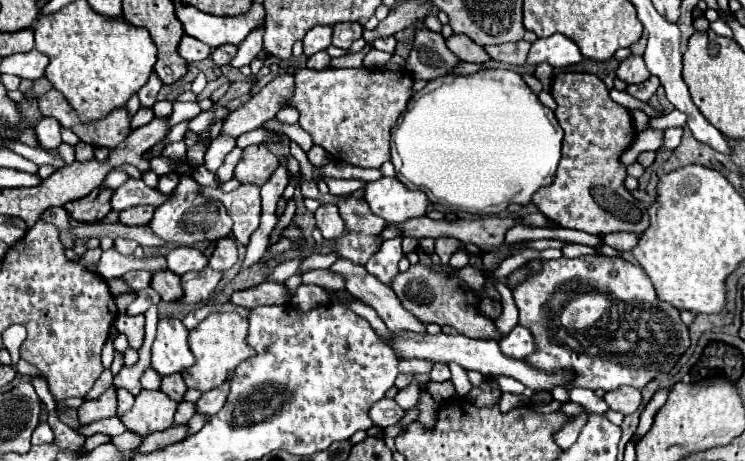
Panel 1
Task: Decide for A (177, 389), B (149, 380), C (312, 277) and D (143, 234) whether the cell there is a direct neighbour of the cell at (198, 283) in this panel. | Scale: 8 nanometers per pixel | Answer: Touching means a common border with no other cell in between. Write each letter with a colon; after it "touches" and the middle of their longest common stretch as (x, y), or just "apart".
A: apart
B: apart
C: apart
D: apart

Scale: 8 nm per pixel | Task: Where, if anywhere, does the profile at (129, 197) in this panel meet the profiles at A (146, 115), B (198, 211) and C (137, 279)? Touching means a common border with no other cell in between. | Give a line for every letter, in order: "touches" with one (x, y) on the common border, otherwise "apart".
A: apart
B: touches (163, 202)
C: apart

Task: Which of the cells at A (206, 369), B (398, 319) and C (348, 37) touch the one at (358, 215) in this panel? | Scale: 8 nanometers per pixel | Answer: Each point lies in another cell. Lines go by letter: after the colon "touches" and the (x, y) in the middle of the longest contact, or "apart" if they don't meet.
A: apart
B: touches (351, 262)
C: apart

